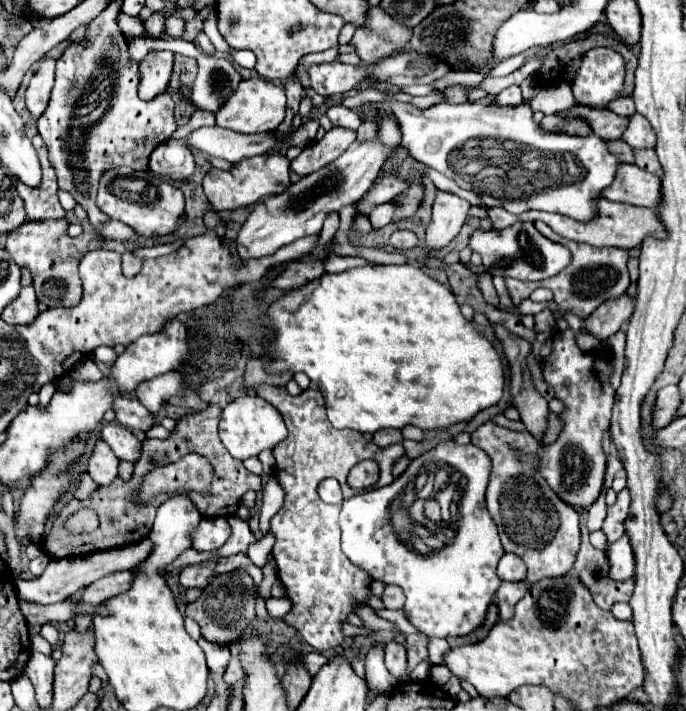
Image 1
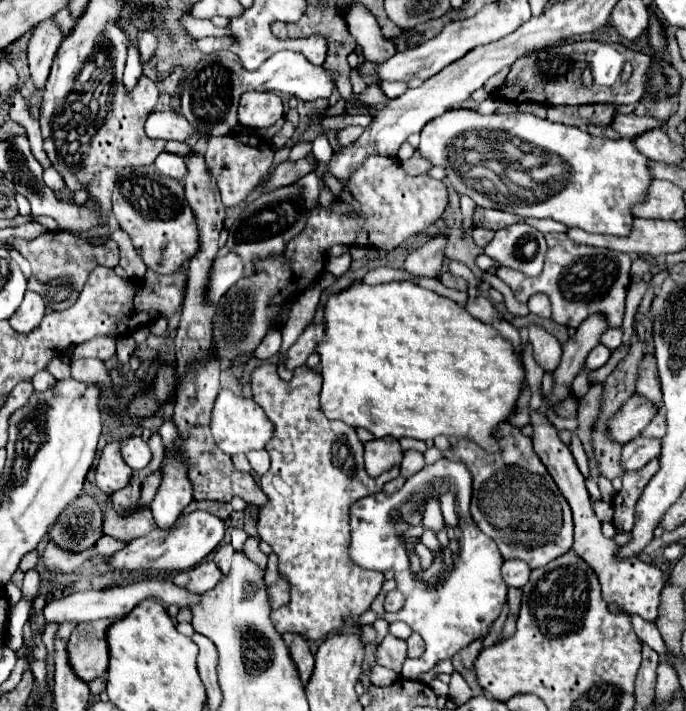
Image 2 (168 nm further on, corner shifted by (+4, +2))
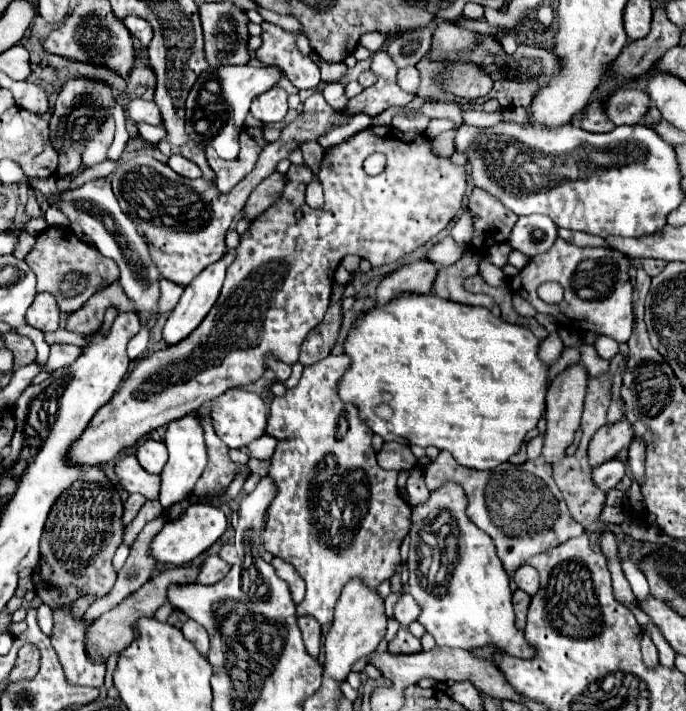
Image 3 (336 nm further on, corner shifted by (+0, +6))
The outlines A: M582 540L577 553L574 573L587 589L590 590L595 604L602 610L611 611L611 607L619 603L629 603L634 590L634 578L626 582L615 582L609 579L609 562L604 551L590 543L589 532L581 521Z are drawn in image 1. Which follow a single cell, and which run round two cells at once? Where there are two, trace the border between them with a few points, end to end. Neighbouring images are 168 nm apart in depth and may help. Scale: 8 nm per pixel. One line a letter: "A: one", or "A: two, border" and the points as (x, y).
A: one

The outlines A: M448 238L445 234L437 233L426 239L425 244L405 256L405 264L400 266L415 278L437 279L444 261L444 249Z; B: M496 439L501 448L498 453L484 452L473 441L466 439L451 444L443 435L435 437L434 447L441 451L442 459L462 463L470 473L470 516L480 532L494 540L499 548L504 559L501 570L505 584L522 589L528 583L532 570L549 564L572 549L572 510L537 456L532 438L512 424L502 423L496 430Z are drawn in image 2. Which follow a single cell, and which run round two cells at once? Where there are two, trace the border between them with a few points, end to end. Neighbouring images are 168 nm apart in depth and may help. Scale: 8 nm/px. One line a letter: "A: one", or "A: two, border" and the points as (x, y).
A: one
B: two, border (504, 561), (518, 558), (531, 570)

